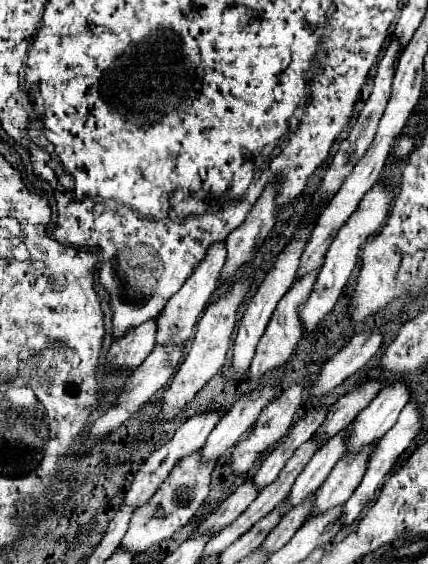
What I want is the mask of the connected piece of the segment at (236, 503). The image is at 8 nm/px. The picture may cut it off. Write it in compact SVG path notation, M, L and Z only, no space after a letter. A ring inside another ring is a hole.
M247 479L245 483L241 483L197 529L197 533L205 533L207 529L215 529L215 531L221 531L221 527L229 525L235 517L239 517L245 507L257 497L257 489L251 485L253 479Z

